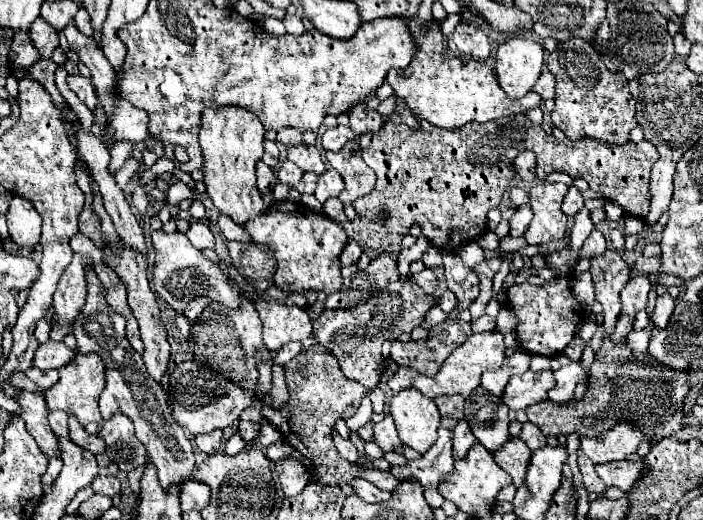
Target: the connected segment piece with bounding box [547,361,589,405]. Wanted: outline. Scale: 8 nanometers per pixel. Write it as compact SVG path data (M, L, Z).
M573 361L569 365L559 367L553 371L555 375L555 387L547 394L547 401L561 405L567 403L573 396L576 385L582 381L587 381L589 373L586 372L581 361Z

